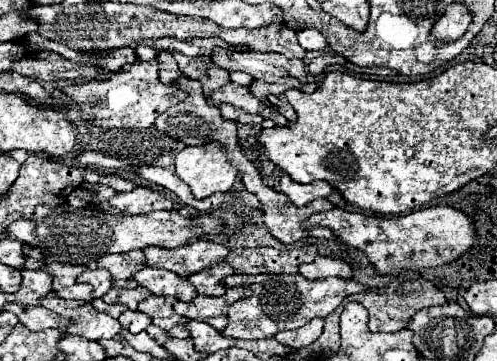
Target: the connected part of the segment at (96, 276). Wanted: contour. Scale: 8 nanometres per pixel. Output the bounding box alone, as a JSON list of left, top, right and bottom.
[78,269,112,299]

